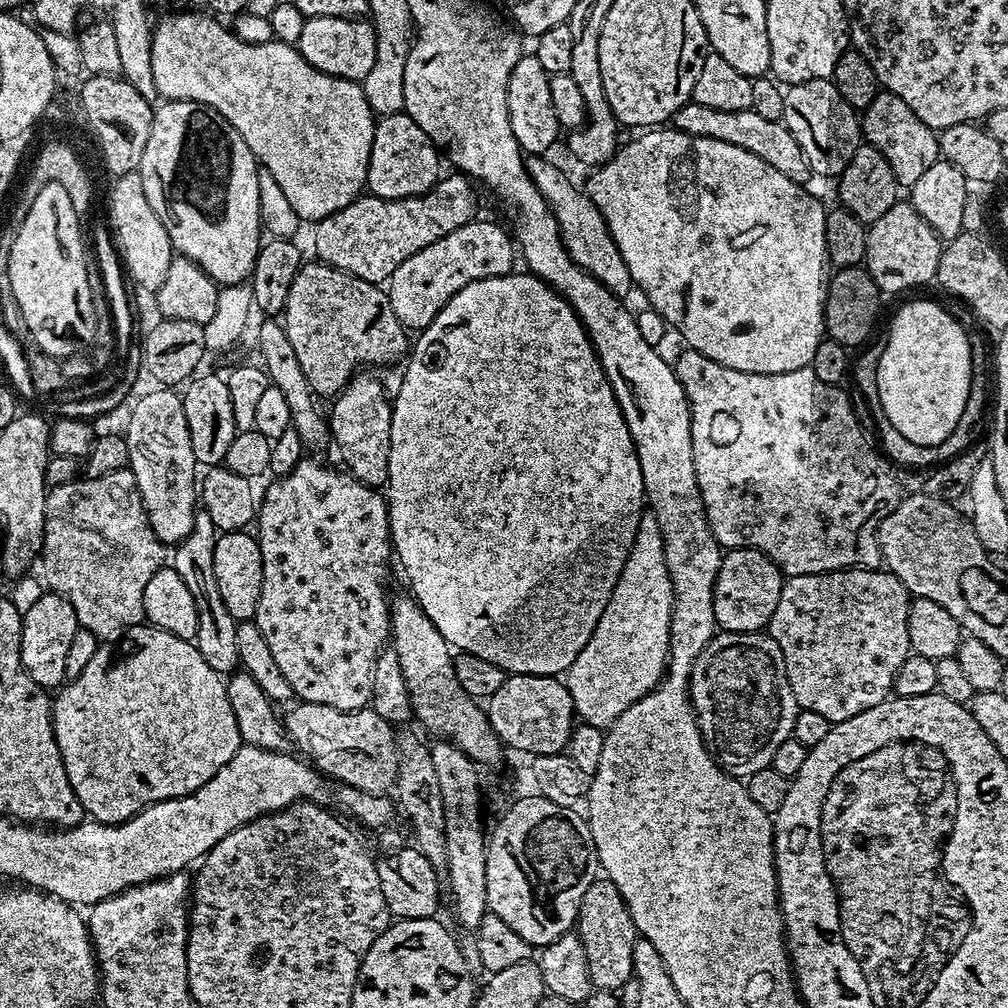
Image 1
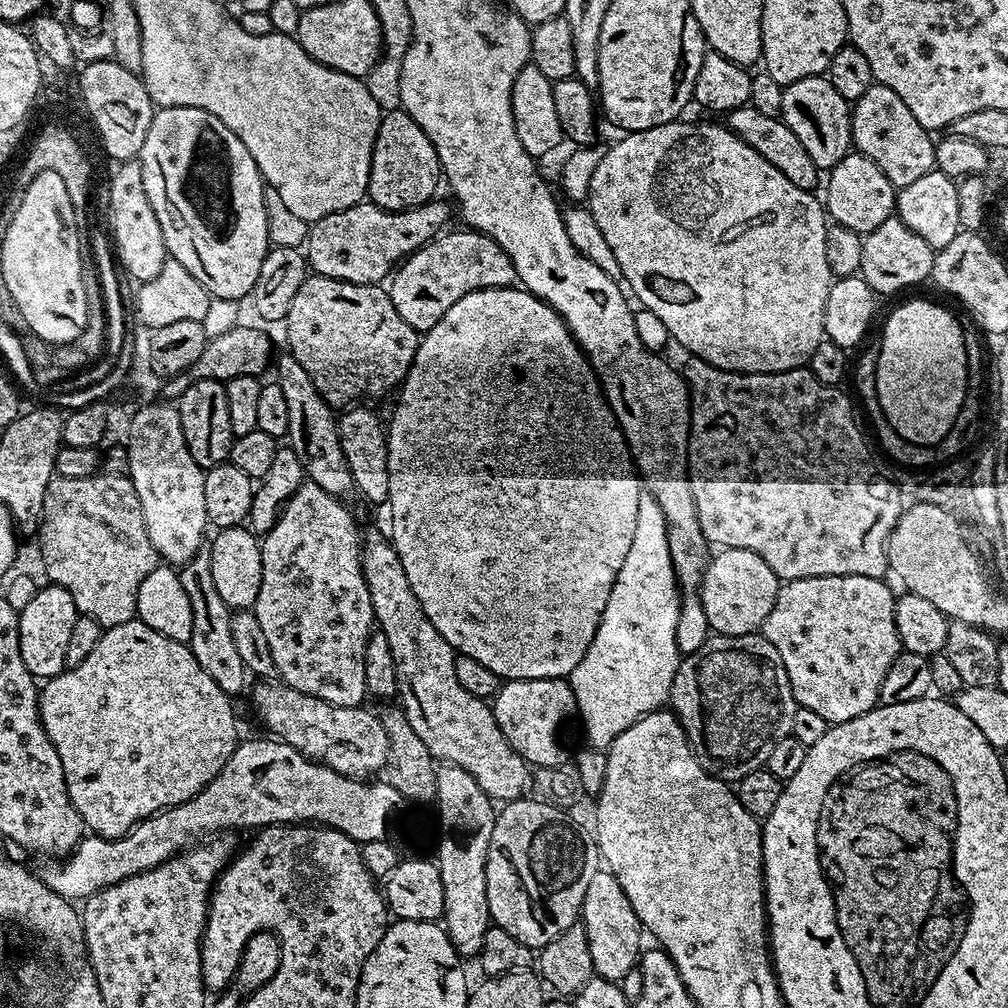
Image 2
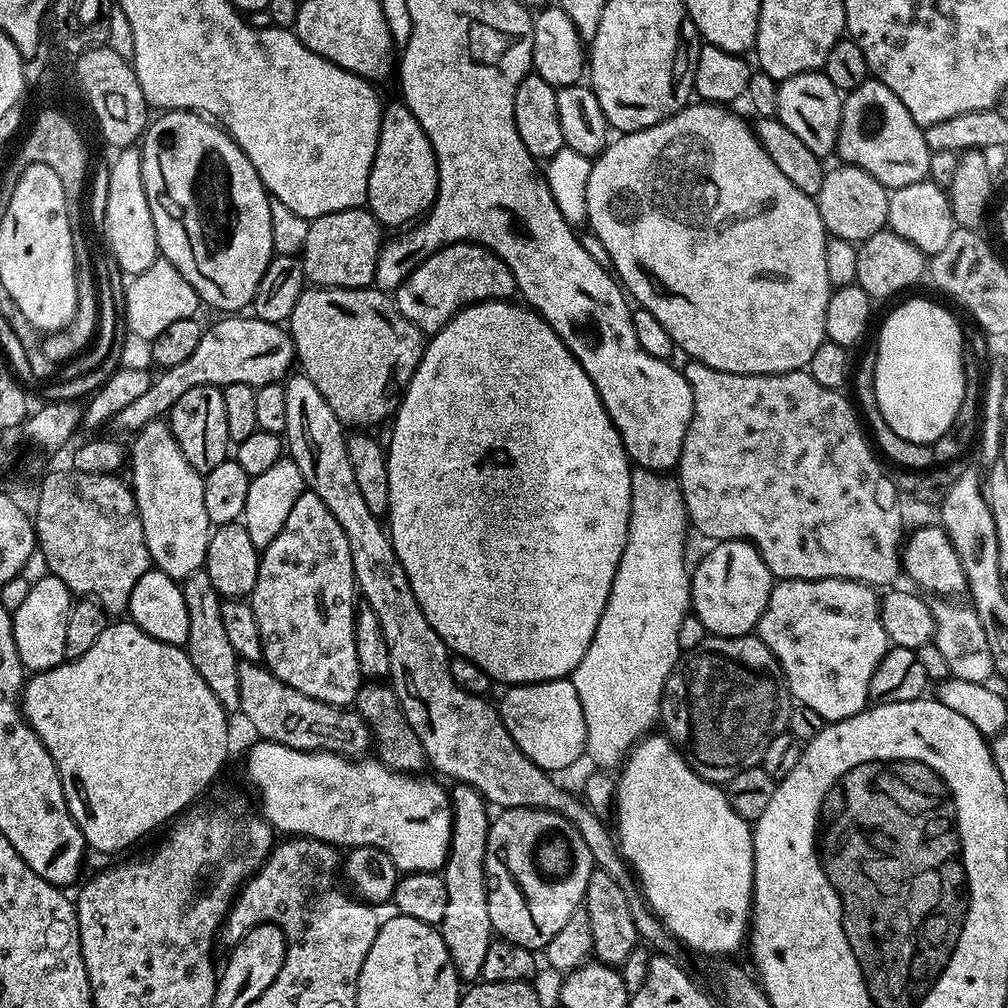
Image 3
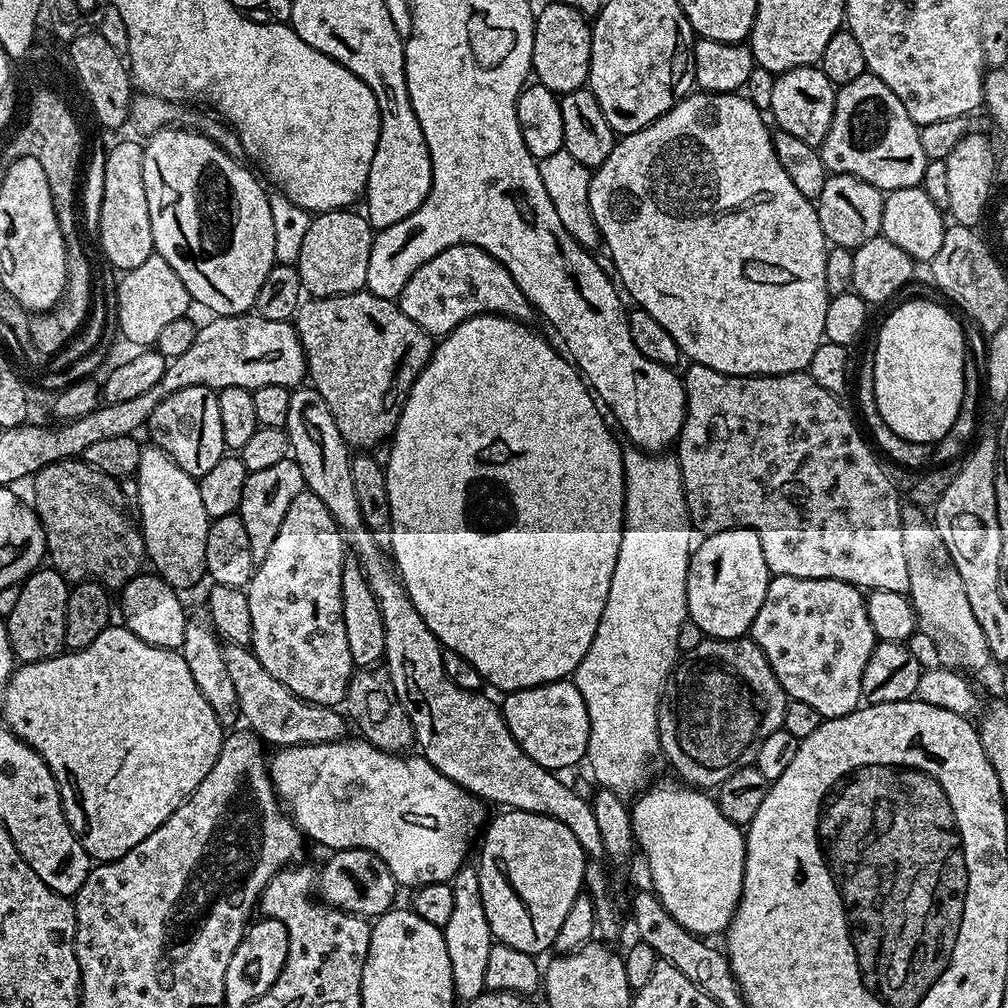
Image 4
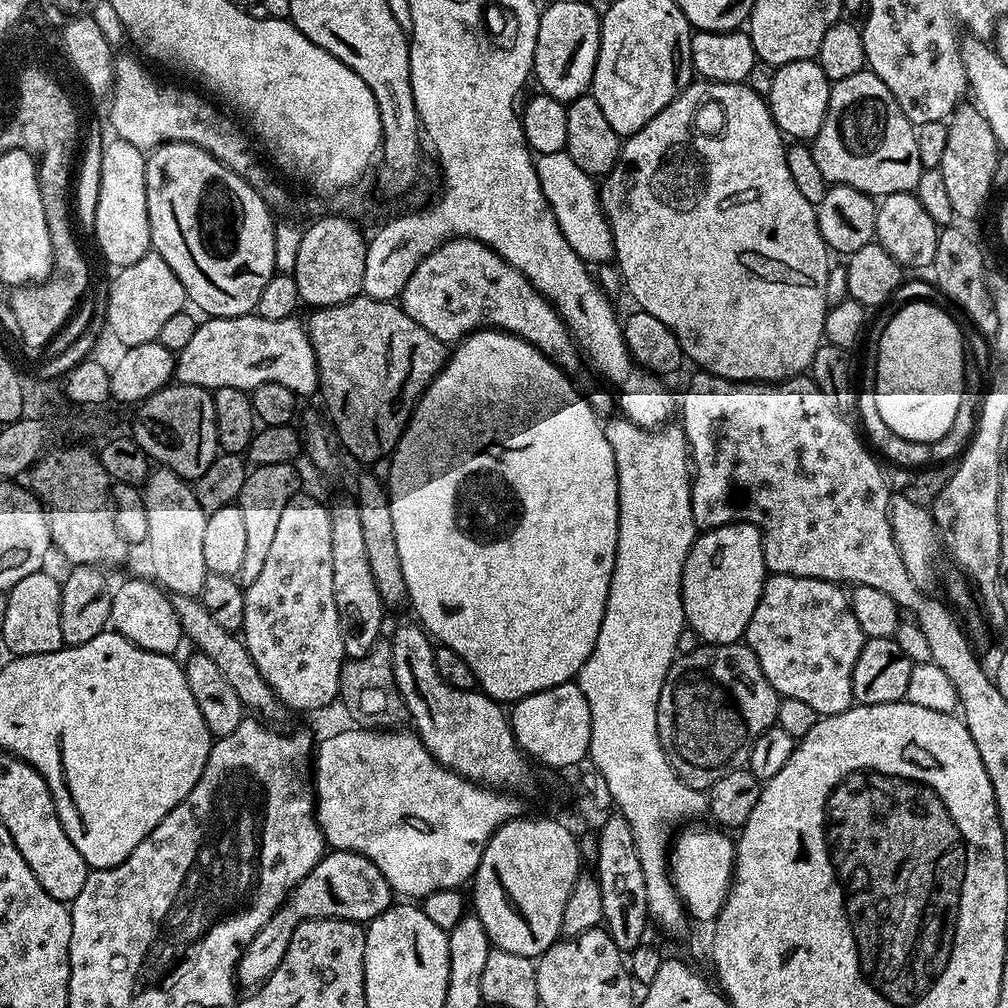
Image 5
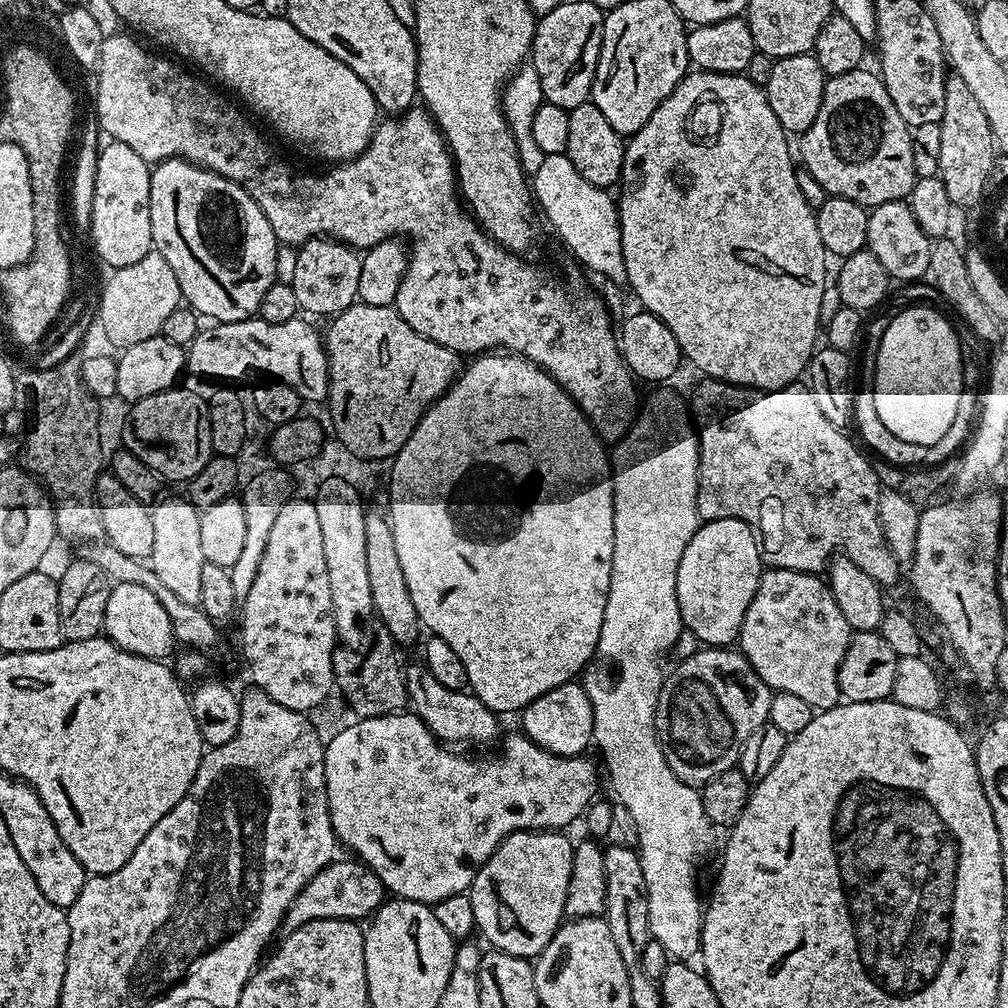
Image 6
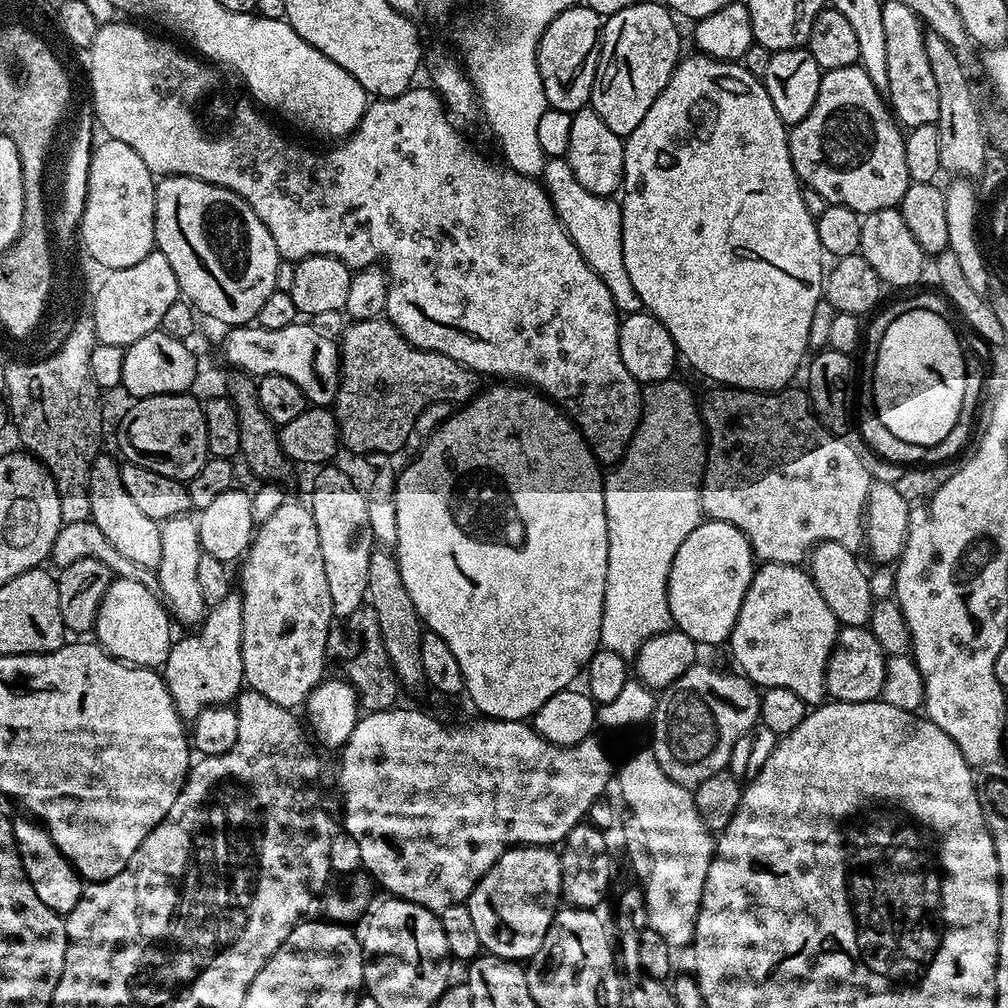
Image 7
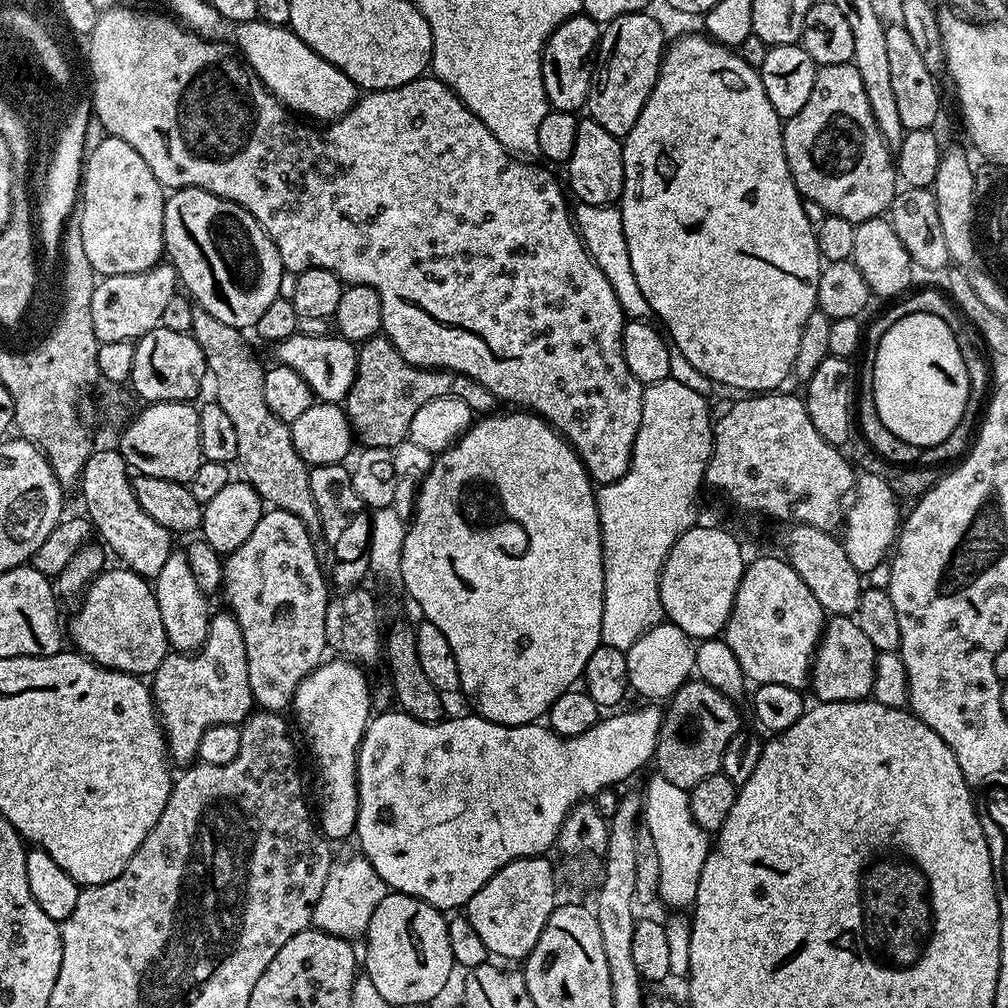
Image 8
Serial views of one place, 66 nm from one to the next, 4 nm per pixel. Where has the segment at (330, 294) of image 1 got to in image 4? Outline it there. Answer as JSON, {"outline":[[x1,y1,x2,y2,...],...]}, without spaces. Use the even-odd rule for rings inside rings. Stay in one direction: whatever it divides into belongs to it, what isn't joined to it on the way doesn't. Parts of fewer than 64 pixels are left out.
{"outline":[[351,292,345,296,317,296,301,303,294,317,294,327,304,351,304,366,311,387,322,394,330,414,352,450,372,450,396,431,410,390,428,366,434,351,433,337,424,332,400,309,399,303,378,298,373,292]]}

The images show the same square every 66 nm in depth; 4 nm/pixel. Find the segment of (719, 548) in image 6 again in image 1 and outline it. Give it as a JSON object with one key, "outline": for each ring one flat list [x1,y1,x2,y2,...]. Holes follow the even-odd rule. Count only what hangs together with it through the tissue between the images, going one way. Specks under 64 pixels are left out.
{"outline":[[734,548,723,553,714,586,714,618,717,629,726,632,758,632,767,629,784,589,785,577,774,561,753,548]]}

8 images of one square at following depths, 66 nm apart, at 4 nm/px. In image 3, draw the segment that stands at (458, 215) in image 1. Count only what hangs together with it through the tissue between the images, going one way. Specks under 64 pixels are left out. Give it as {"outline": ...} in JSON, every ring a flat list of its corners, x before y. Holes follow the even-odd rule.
{"outline":[[367,207,338,210,309,223,302,259,304,278,318,288,366,288,376,279,380,245,386,239,385,229]]}

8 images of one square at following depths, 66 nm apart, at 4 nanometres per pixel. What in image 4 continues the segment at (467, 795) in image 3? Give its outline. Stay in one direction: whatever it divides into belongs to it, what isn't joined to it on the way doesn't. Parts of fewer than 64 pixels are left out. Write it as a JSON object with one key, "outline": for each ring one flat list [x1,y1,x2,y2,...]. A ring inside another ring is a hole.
{"outline":[[471,866,459,868,456,877,450,883,454,890,454,911,450,914,450,922,446,922,442,931,446,942,446,954,450,954,454,990,461,1001,467,1002,478,998,486,991,486,962,490,958,494,937,490,930,490,922,486,922,486,910,482,910,479,871]]}

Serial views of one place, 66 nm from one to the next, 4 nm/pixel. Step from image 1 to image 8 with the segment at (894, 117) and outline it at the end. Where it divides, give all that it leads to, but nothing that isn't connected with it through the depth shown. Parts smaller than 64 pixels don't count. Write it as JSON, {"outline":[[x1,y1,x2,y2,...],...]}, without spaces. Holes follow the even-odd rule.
{"outline":[[852,63,817,67,814,90,810,90,806,106,802,106,798,114,787,117,782,127,788,169,803,199,818,202,827,215,841,216,854,225,875,216,884,216,891,209,892,199,898,191,894,156,878,130,878,122,874,122,874,110,870,110,866,86,862,86,862,78]]}

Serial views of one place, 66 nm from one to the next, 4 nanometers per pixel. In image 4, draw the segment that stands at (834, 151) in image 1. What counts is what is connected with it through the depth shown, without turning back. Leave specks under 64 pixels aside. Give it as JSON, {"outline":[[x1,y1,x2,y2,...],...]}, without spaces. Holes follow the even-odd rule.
{"outline":[[819,66,795,68,776,76,774,95,770,98,770,116,775,127,786,134,794,134,799,141,809,143,819,149,830,130,830,122,834,118,834,102,837,85,826,78]]}

